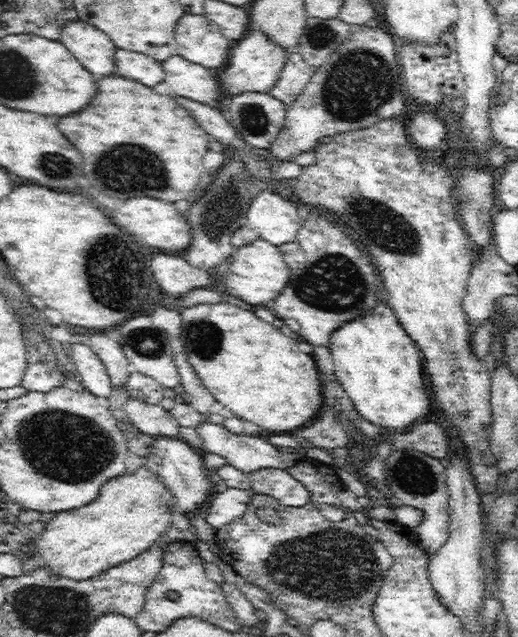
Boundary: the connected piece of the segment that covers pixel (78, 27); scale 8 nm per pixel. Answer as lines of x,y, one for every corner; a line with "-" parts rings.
79,18
63,27
60,41
91,74
109,76
115,68
117,46
101,32

